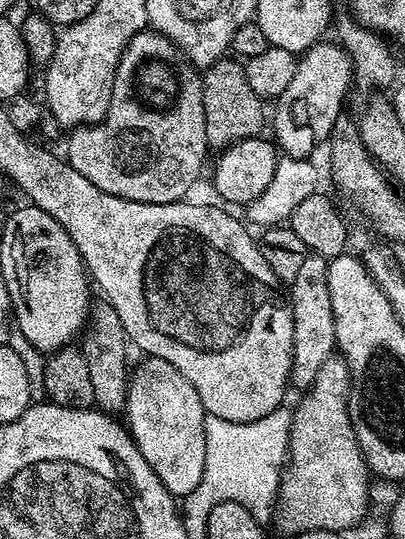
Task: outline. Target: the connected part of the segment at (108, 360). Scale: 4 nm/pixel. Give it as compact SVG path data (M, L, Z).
M100 300L93 305L88 316L86 329L82 334L82 349L86 365L90 368L95 405L105 414L119 415L124 409L128 395L130 377L128 350L130 351L130 343L128 334L122 328L122 320L118 320L118 312L114 312L110 303Z

